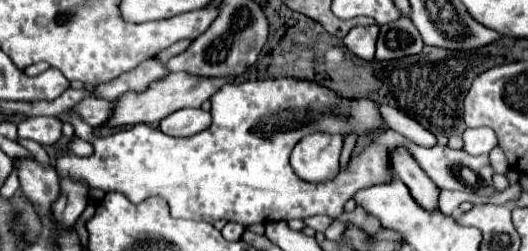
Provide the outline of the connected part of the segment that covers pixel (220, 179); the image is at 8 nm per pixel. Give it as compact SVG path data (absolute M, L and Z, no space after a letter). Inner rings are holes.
M265 79L265 81L245 81L245 83L227 83L223 85L213 97L211 97L211 115L213 115L213 123L211 127L207 127L205 131L191 135L191 137L169 137L165 133L161 133L157 127L151 127L147 123L139 123L131 129L123 129L119 133L113 133L109 137L97 139L93 135L93 127L85 125L85 121L81 121L81 117L77 117L77 113L61 113L59 121L63 123L71 123L73 129L77 129L77 137L83 137L85 141L89 141L95 147L95 153L91 157L75 157L75 155L67 155L67 157L59 157L57 159L57 173L61 177L73 177L73 179L83 179L89 187L97 187L107 191L119 191L123 195L129 197L129 201L133 203L141 203L147 197L159 195L169 203L171 215L177 219L193 219L193 221L207 221L207 223L215 223L219 219L225 219L229 223L241 223L241 225L253 225L253 223L269 223L269 221L291 221L291 219L305 219L305 217L313 217L313 215L329 215L329 217L339 217L343 213L343 205L359 191L371 185L383 185L389 183L391 177L391 151L397 147L405 147L409 149L409 153L413 155L413 159L417 161L417 165L427 173L427 177L439 187L439 189L451 189L451 191L475 191L479 195L493 195L493 167L489 165L489 157L487 155L479 155L473 157L467 151L453 151L449 147L421 147L413 141L409 141L407 137L395 133L393 129L389 129L385 125L385 121L381 119L379 113L379 103L369 101L369 99L347 99L347 97L339 97L337 93L311 83L311 81L301 81L301 79ZM279 111L311 111L315 113L315 119L303 127L291 129L291 131L277 131L277 133L265 133L265 119L277 115ZM315 131L323 131L323 133L339 133L339 135L351 135L355 133L357 137L365 137L367 133L371 135L369 145L357 153L351 155L349 165L341 167L337 177L325 183L309 183L303 181L301 177L297 177L293 173L293 167L289 163L289 155L295 147L297 141L301 141L301 137L315 133ZM453 165L463 165L469 167L477 177L477 185L475 187L467 187L463 183L459 183L453 177Z

